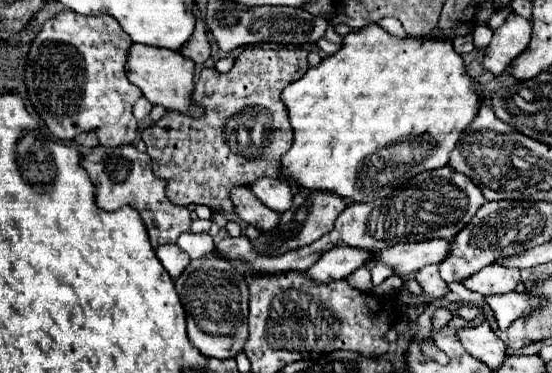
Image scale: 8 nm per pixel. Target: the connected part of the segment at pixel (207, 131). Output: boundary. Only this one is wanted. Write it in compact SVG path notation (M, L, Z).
M245 49L239 53L233 69L229 73L219 73L215 69L203 69L201 77L193 91L193 103L205 109L205 115L199 119L201 129L189 127L187 113L167 111L163 119L147 127L141 137L147 145L147 153L151 157L153 173L167 181L167 197L175 205L205 205L211 211L221 211L223 215L233 213L233 203L229 199L229 191L237 185L251 185L257 177L269 175L281 179L279 159L285 151L289 151L293 143L293 129L289 127L289 115L285 105L281 103L281 91L301 79L309 69L307 51L303 49Z

